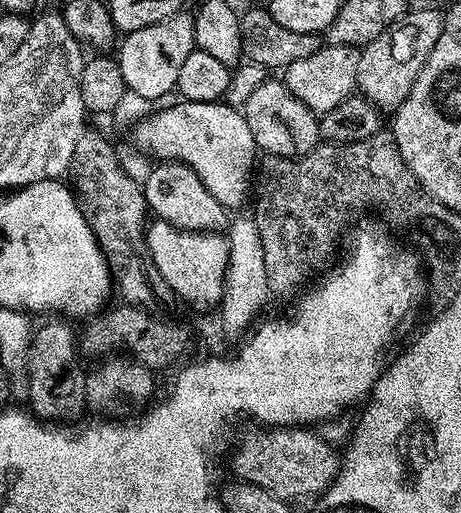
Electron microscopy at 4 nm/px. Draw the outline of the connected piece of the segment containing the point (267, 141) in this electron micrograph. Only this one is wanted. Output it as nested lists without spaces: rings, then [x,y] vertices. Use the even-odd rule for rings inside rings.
[[[266,78],[243,105],[247,127],[258,149],[267,156],[299,157],[317,147],[321,140],[318,113],[299,102],[295,94],[280,79]]]

